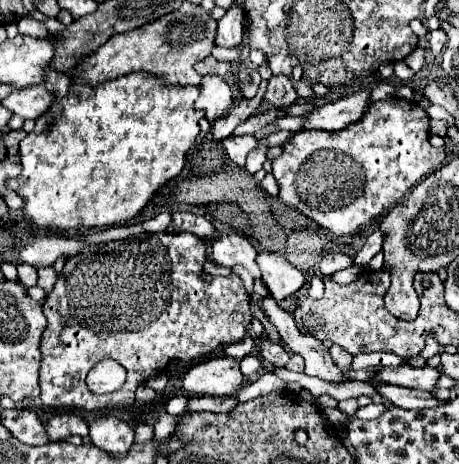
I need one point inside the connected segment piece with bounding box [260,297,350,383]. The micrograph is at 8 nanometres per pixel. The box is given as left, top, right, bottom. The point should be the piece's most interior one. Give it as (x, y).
(319, 364)

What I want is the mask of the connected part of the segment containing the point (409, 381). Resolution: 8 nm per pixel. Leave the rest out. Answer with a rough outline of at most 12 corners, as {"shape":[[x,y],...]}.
{"shape":[[382,367],[372,383],[432,391],[436,367]]}

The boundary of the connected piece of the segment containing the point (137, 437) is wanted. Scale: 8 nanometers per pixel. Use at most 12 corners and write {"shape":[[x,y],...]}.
{"shape":[[136,425],[134,443],[146,443],[154,437],[150,425]]}

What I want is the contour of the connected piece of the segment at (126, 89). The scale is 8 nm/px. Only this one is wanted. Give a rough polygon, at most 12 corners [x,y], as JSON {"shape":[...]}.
{"shape":[[72,83],[10,187],[44,229],[136,217],[174,179],[200,87]]}

